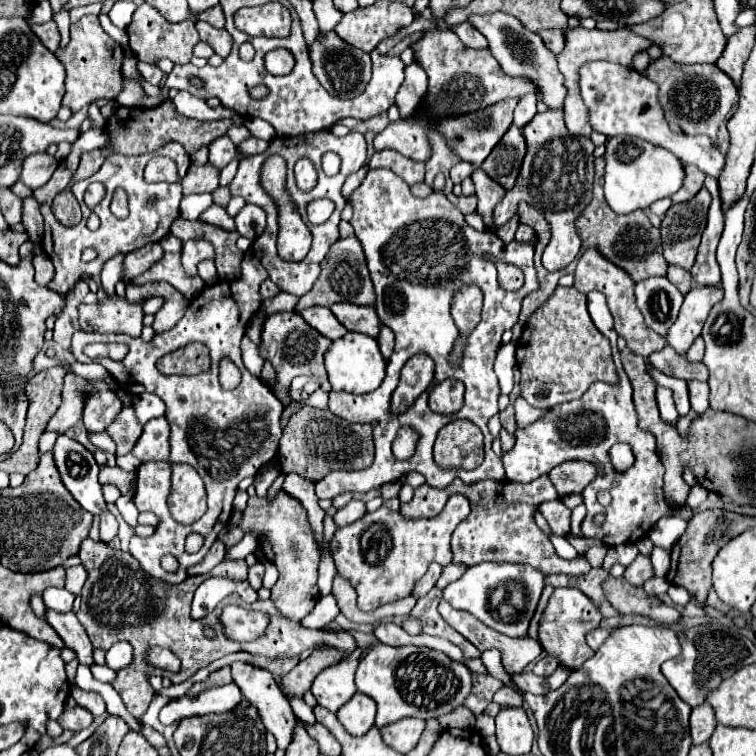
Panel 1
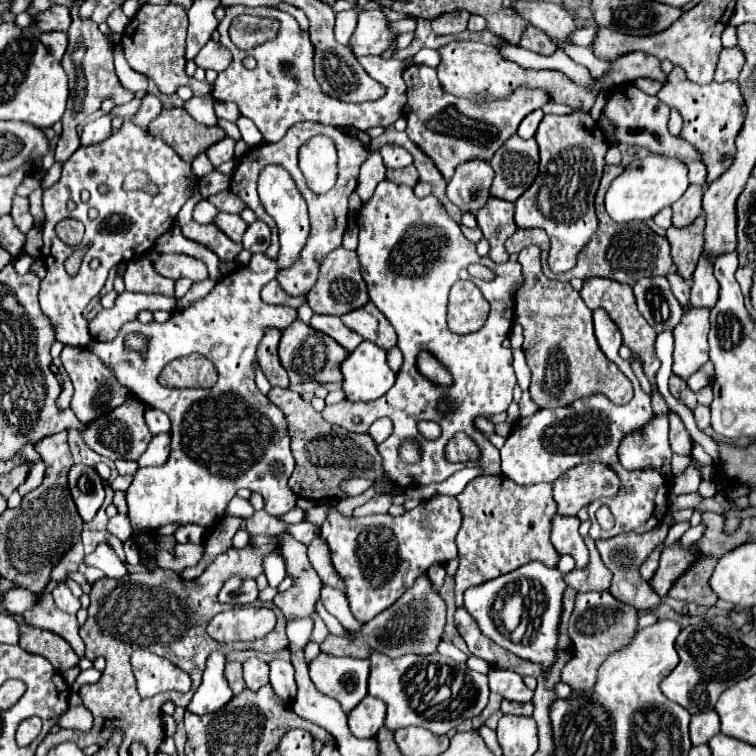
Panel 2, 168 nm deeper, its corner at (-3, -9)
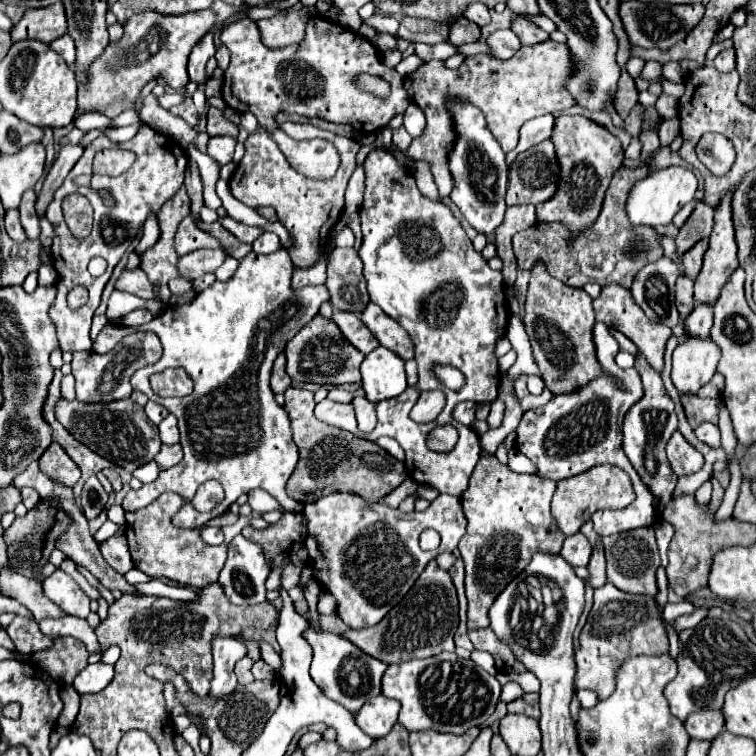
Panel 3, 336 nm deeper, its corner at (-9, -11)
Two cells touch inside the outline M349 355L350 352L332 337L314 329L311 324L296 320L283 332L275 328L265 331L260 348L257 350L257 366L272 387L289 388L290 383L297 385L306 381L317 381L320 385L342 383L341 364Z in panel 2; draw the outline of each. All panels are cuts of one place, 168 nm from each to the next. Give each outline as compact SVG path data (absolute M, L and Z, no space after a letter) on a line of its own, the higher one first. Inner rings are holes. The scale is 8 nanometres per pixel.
M296 320L289 328L283 330L278 354L281 365L288 373L291 385L306 381L317 381L320 385L325 385L326 383L342 383L341 364L349 357L350 352L332 337L311 327L311 324Z
M269 328L265 331L260 348L257 350L257 366L265 374L272 387L289 388L290 379L287 371L281 365L278 354L278 345L282 336L282 331Z

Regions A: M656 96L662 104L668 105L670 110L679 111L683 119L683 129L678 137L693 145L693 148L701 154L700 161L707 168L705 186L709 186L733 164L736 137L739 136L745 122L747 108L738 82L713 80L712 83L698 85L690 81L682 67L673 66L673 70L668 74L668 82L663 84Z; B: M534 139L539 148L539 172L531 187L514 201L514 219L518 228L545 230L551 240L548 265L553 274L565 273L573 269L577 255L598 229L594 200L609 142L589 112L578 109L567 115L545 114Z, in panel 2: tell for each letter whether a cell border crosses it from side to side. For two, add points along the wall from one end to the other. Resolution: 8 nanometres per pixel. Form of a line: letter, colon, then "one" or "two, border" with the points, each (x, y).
A: one
B: one

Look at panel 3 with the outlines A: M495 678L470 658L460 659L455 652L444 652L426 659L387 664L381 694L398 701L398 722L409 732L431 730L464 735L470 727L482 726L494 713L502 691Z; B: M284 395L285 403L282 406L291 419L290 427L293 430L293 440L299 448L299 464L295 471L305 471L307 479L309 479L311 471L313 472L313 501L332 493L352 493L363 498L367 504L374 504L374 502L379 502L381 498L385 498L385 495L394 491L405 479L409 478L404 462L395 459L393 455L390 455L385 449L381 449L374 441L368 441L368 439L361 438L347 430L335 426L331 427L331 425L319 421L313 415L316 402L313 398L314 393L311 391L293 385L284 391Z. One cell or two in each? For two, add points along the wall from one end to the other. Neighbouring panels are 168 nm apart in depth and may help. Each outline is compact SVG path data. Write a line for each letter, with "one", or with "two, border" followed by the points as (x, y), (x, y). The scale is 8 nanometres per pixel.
A: one
B: one

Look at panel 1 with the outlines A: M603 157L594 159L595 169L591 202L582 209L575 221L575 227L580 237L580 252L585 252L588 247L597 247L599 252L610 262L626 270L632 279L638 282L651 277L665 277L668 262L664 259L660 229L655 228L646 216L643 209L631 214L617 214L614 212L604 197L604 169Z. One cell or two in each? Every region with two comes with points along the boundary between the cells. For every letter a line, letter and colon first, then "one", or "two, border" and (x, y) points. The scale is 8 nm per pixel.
A: one

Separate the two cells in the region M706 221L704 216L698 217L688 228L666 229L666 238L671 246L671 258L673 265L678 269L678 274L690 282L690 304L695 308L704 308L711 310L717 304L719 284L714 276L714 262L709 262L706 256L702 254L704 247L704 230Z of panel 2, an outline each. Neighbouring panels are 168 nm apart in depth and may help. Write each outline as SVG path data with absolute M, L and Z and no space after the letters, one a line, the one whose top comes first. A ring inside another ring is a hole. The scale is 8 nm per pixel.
M700 216L688 228L671 226L666 229L673 265L678 269L678 274L690 283L699 258L703 256L705 224L704 216Z
M706 256L699 258L690 284L690 304L695 308L711 310L717 304L719 284L714 276L714 262Z

